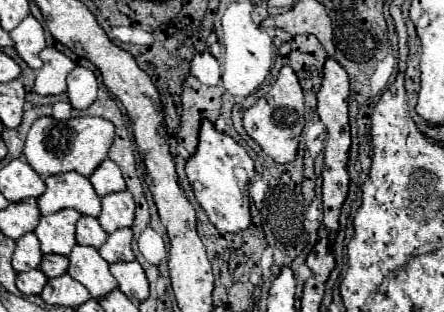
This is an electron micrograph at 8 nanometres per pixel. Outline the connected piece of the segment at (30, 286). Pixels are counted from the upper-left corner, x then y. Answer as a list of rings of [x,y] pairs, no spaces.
[[[31,269],[25,273],[17,273],[17,289],[23,295],[39,295],[43,285],[47,283],[47,277],[39,269]]]

